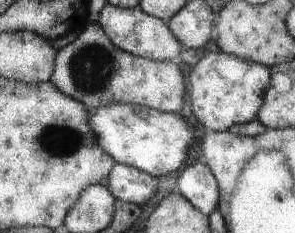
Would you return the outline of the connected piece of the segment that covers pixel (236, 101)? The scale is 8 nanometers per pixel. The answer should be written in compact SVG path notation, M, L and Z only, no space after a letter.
M222 49L206 54L192 66L190 96L192 111L209 130L225 132L259 118L273 80L270 66L229 54Z

